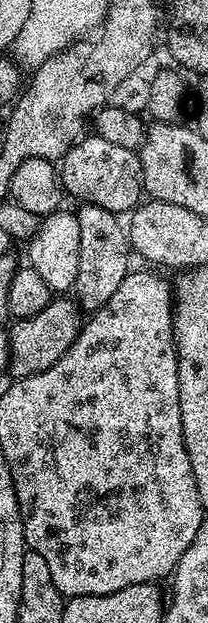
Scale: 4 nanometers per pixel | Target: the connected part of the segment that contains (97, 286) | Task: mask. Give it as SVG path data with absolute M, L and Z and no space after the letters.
M83 204L78 208L80 210L76 209L74 215L79 229L79 259L77 280L73 290L80 307L84 311L94 312L103 307L109 296L113 296L113 292L117 290L117 284L125 280L129 272L129 265L127 266L129 243L120 215L90 204Z

